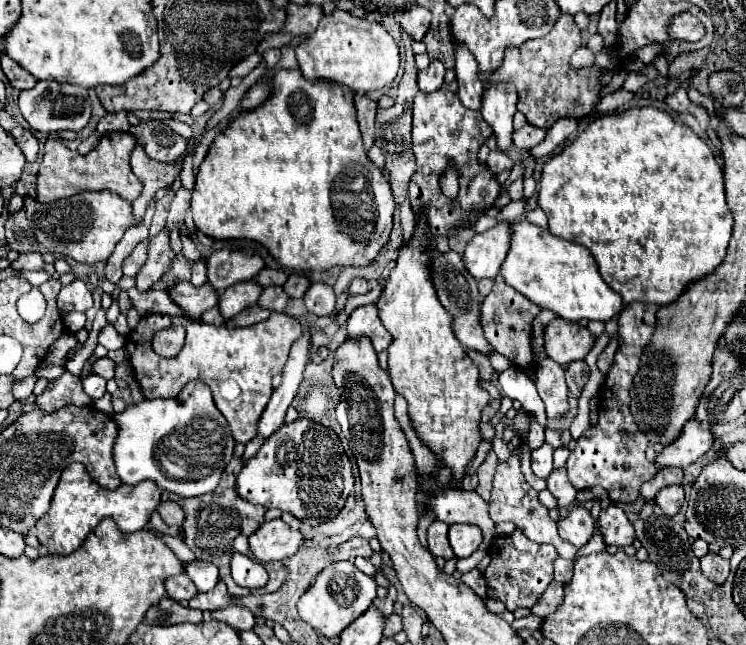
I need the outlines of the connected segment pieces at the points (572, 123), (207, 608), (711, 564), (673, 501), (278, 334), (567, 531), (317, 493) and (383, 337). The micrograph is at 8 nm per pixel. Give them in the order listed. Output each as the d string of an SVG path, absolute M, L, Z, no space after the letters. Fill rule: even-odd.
M561 118L559 122L555 122L555 126L551 126L551 130L547 130L545 140L531 150L531 156L533 156L533 158L541 158L541 156L551 154L551 152L553 152L559 144L563 144L573 132L577 132L577 128L579 128L579 120L575 120L575 118Z
M217 582L217 586L209 592L199 592L195 598L183 602L189 608L197 608L203 612L211 612L211 610L219 610L219 608L227 608L233 604L231 594L227 592L227 586L223 582Z
M705 554L701 558L701 572L705 578L709 578L715 584L723 584L725 578L729 576L729 560L721 558L719 554Z
M667 486L659 490L655 496L655 504L661 508L665 516L675 516L681 510L683 500L685 500L683 486Z
M273 312L267 320L237 330L209 326L205 322L187 322L183 316L151 314L141 318L139 326L127 336L125 348L145 398L173 398L187 382L205 382L213 392L217 408L227 418L235 442L247 444L255 438L255 422L259 422L259 414L263 414L263 406L267 406L267 398L273 394L273 376L283 372L289 350L301 336L303 328L299 320L283 312ZM175 324L187 330L185 346L175 358L161 358L151 348L153 334Z
M575 506L565 520L559 522L559 536L565 542L571 542L575 548L585 546L595 532L595 520L591 512L583 506Z
M297 418L281 426L263 442L259 452L237 474L237 492L251 504L291 512L297 520L319 526L335 518L353 490L351 462L339 436L309 418ZM301 484L301 496L299 496Z
M373 304L353 310L353 314L347 320L347 330L351 338L367 336L377 352L387 350L392 340L390 333L379 320L378 310Z

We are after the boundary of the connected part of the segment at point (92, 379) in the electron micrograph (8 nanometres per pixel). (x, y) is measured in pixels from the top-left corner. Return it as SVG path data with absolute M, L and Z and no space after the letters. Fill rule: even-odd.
M89 374L89 376L85 376L83 378L83 388L85 388L85 392L93 398L93 400L97 400L97 398L101 398L103 394L105 394L105 378L101 378L101 376L95 376L95 374Z

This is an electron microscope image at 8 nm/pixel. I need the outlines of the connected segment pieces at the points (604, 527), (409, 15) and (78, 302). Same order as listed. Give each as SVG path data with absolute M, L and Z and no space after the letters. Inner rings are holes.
M609 504L599 512L597 530L603 536L605 544L613 544L613 546L619 546L619 548L631 546L633 540L635 540L631 522L627 520L625 512L615 504Z
M411 6L403 18L401 18L401 28L413 38L413 40L421 40L425 36L425 32L429 30L429 22L431 22L431 12L423 6Z
M75 278L71 284L63 286L57 296L57 304L65 312L71 312L71 310L87 312L93 306L93 296L91 296L87 282Z

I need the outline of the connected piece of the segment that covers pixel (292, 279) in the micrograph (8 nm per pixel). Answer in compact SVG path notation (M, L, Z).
M299 274L289 276L289 280L283 286L283 290L287 292L289 298L303 298L307 288L309 288L309 280L305 276L299 276Z

